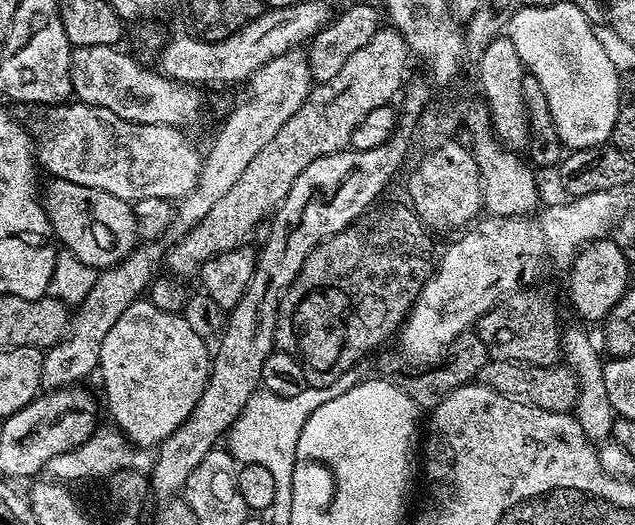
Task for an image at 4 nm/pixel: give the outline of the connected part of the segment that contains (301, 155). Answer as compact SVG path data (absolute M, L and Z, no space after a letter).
M380 28L369 44L357 48L357 52L345 60L341 72L337 72L333 80L312 85L305 104L301 104L301 108L281 124L277 136L273 136L273 140L269 140L269 144L249 160L237 184L233 184L233 188L229 188L229 192L209 208L206 216L190 232L178 239L179 243L172 250L170 247L166 251L166 269L171 269L168 271L176 278L188 280L194 274L196 277L209 259L240 249L246 243L243 241L247 233L257 229L263 221L264 225L274 215L285 196L289 196L293 180L297 180L313 160L348 149L353 132L357 132L357 124L361 124L373 108L396 101L408 77L407 58L409 51L402 35L394 28Z

